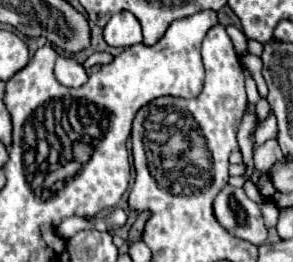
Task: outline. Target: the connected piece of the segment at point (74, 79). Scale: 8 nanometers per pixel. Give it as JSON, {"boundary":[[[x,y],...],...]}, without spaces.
{"boundary":[[[61,56],[61,58],[57,58],[57,64],[55,64],[55,78],[63,86],[79,88],[79,86],[83,86],[87,82],[87,72],[77,60]]]}

